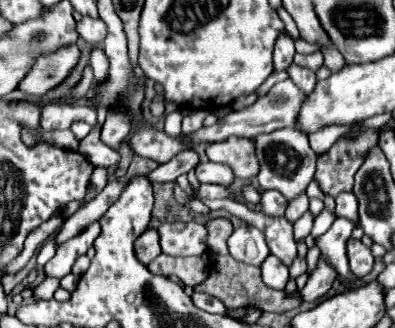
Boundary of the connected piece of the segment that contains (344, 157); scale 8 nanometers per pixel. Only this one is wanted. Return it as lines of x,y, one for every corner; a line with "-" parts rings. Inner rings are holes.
368,129
354,139
340,137
332,149
318,157
316,179
320,189
328,195
336,195
340,191
352,191
352,179
356,169
360,167
364,153
378,143
378,133

